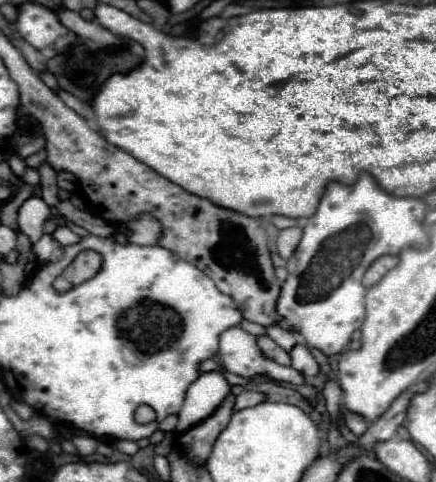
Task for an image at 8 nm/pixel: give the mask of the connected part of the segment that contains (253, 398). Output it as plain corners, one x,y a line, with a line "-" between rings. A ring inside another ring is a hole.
243,390
237,398
235,398
235,410
243,410
243,408
249,408
249,406
255,406
255,404
259,404
261,400
265,400
265,396
263,394
259,394
259,392
247,392
247,390

